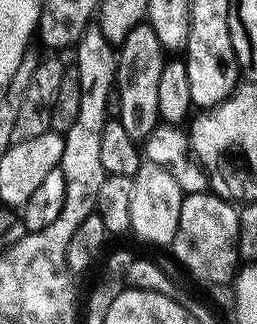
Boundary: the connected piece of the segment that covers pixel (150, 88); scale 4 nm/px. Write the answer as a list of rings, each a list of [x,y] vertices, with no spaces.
[[[140,23],[120,44],[116,58],[115,117],[123,123],[127,135],[141,143],[159,124],[159,75],[165,66],[167,53],[162,49],[153,28],[147,23]]]

